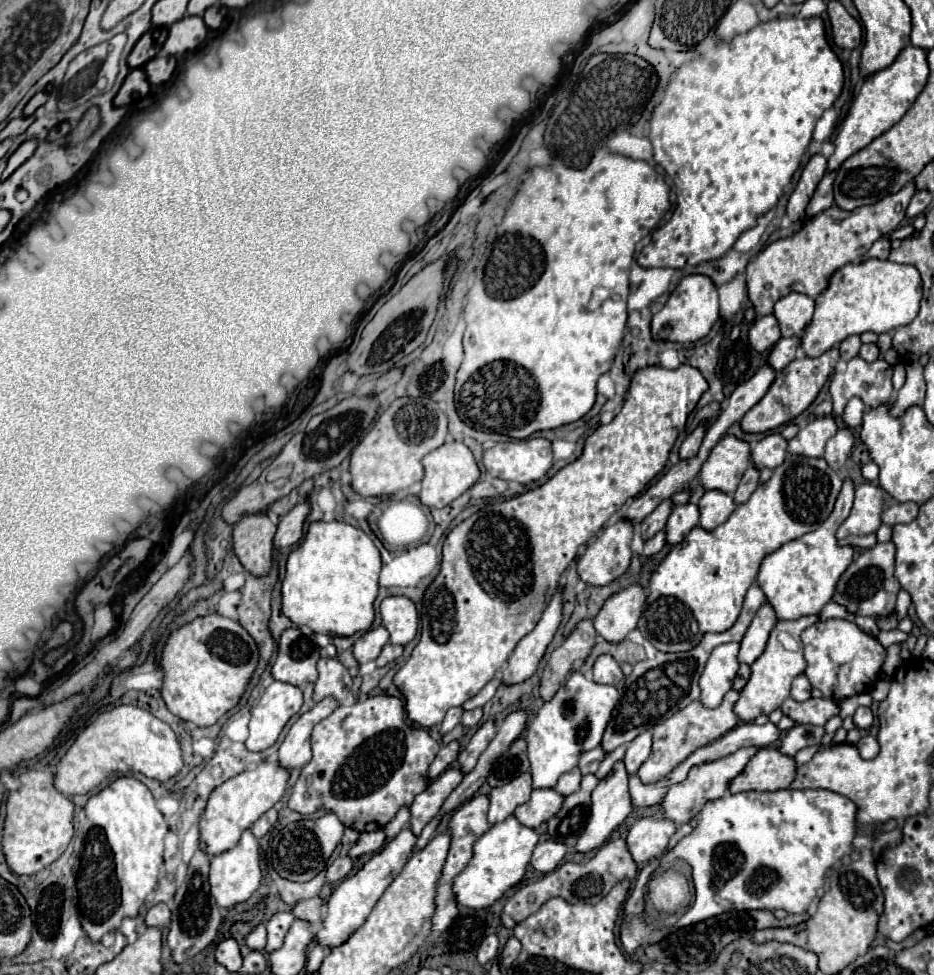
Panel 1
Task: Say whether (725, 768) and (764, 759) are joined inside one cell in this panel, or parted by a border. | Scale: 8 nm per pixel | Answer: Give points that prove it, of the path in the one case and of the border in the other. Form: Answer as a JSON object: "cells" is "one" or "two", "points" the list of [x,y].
{"cells":"two","points":[[728,793],[731,780],[743,771],[743,768],[757,753],[758,749]]}

